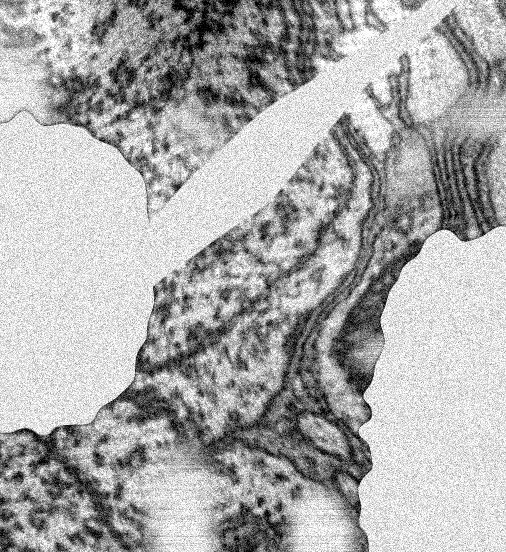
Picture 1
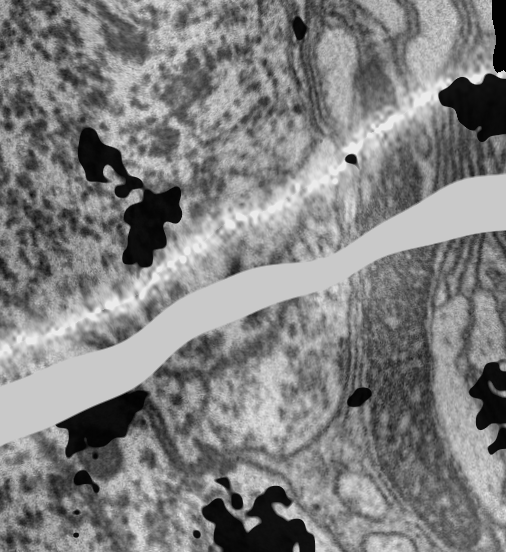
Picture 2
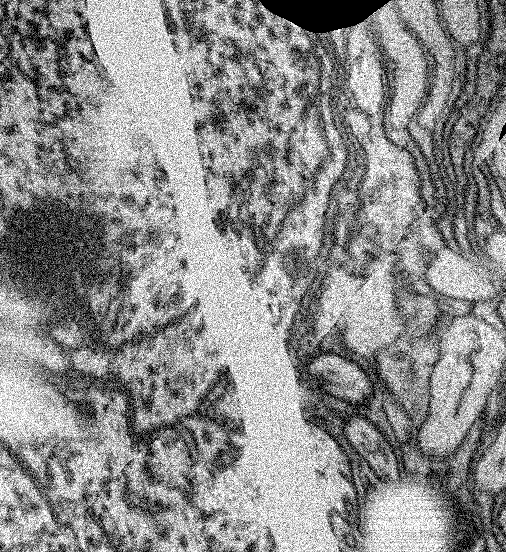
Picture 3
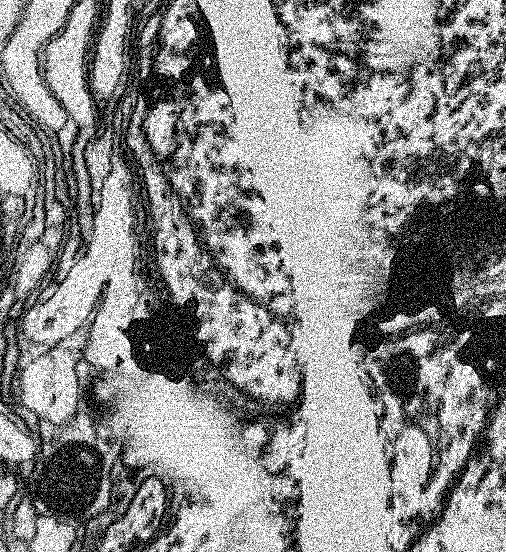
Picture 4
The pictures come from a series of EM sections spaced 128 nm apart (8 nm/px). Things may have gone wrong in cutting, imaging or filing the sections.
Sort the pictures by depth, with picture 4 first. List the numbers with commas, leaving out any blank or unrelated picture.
4, 3, 1, 2

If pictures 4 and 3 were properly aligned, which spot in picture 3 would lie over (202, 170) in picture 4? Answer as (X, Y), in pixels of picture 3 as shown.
(265, 184)

